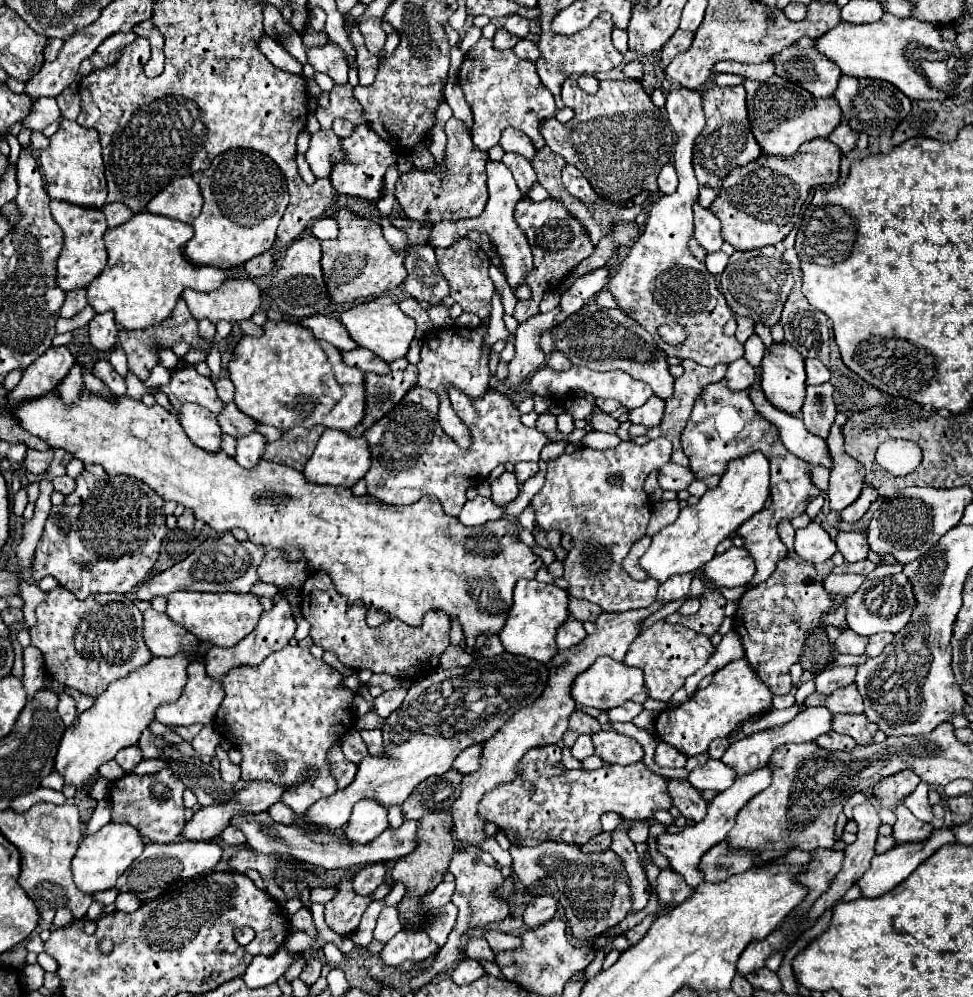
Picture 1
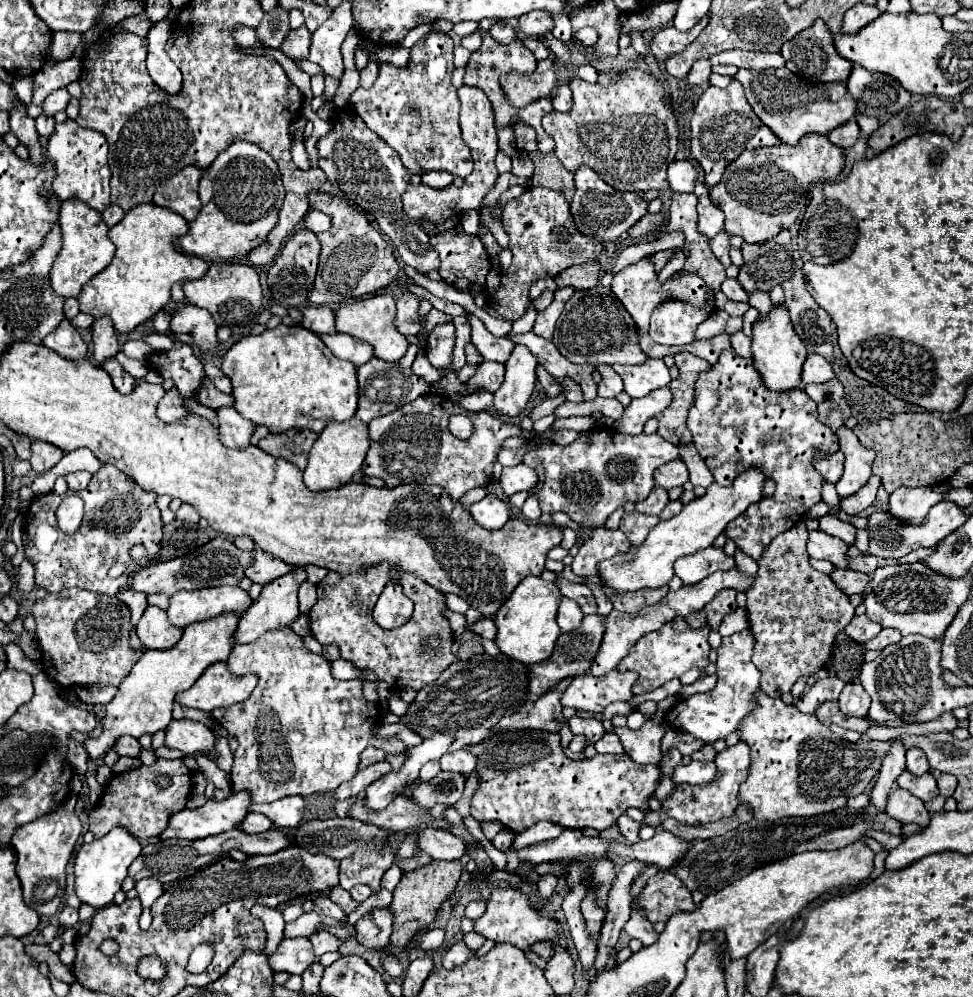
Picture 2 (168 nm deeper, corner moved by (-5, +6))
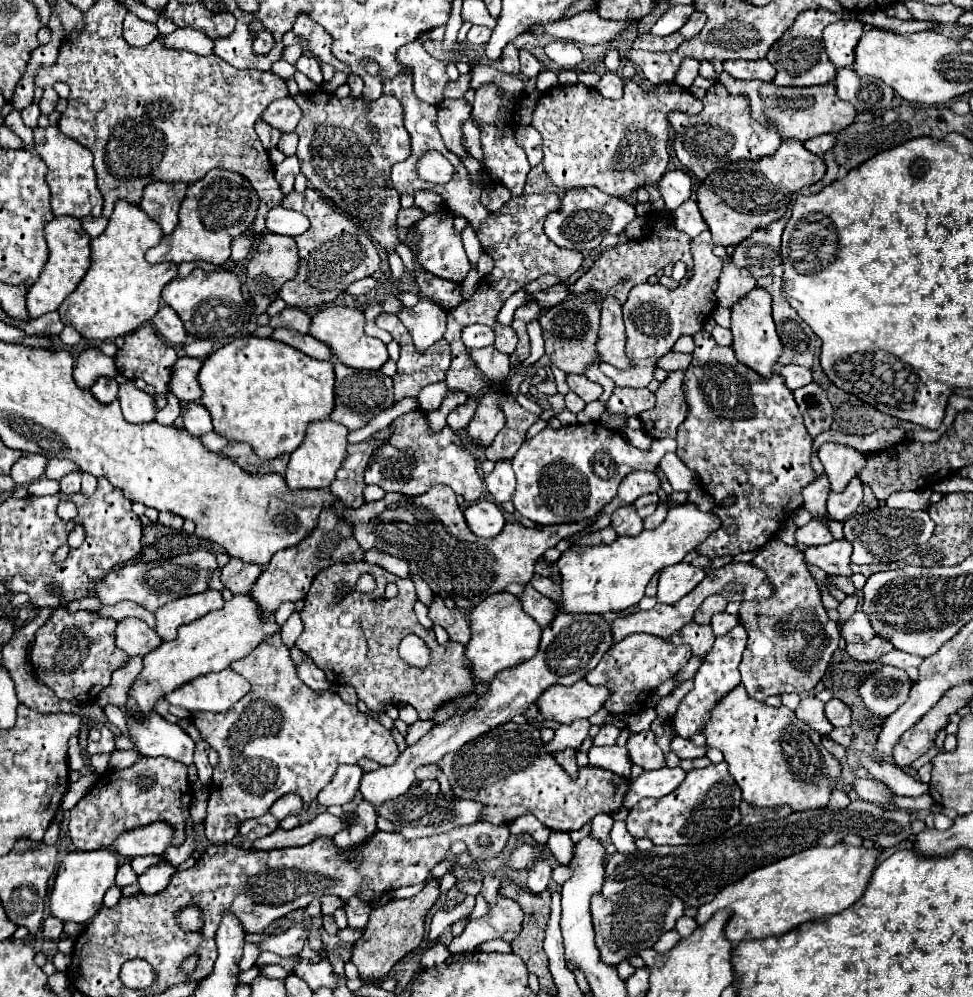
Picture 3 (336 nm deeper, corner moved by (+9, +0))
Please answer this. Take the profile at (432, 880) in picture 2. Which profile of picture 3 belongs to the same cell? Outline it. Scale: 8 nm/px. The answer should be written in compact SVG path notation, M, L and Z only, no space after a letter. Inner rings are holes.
M430 878L426 880L420 894L406 900L392 898L382 908L372 910L370 924L366 926L362 938L354 944L354 952L352 952L352 962L362 978L382 978L402 956L418 948L418 944L424 938L424 918L438 898L440 898L440 880Z

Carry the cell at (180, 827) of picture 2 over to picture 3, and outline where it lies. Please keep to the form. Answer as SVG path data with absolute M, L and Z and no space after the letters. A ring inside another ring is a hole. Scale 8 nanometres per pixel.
M154 822L142 828L134 828L120 836L112 844L112 848L124 856L148 856L148 854L164 854L174 842L174 826L168 822Z

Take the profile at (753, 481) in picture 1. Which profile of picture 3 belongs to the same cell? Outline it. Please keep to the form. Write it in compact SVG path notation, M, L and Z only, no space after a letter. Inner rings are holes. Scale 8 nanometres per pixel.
M696 504L676 506L670 516L654 530L644 530L634 538L616 538L608 546L584 546L562 552L556 562L562 574L560 608L576 614L604 614L626 610L644 598L644 588L650 578L670 564L684 560L708 534L718 530L722 520L714 512L702 512Z

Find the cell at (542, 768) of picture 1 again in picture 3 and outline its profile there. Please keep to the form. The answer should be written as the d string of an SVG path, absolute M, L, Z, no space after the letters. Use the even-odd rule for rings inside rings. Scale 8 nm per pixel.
M522 716L478 736L458 752L446 754L440 766L458 798L484 804L480 820L512 824L516 818L532 814L558 832L580 830L596 814L616 814L630 786L628 778L596 766L578 768L578 778L574 780L568 772L562 772L560 764L546 752L540 732Z

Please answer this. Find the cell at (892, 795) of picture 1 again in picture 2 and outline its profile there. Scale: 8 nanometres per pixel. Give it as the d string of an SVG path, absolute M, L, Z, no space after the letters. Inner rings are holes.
M912 746L912 748L906 752L906 768L908 768L912 774L916 774L916 776L926 774L926 772L930 770L928 760L926 760L926 754L924 754L920 748Z

